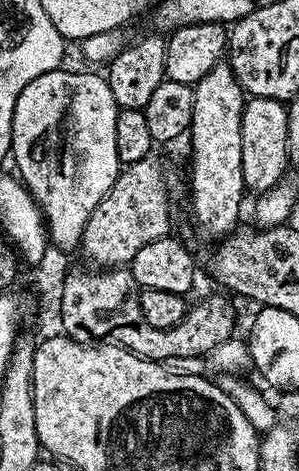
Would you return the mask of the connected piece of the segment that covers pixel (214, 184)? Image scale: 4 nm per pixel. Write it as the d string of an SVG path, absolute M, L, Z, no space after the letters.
M226 62L218 63L201 81L194 84L193 121L189 132L191 139L191 207L195 210L195 223L214 241L231 234L240 222L239 210L243 207L243 170L241 169L241 117L245 92Z

